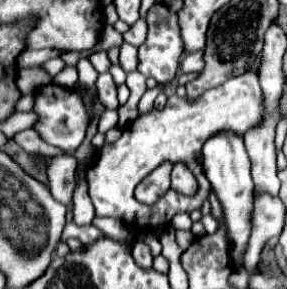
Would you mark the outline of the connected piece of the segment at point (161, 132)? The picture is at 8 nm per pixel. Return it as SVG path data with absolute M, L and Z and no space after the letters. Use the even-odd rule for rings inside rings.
M249 70L241 74L239 78L231 78L225 84L207 90L197 102L187 102L185 98L169 96L165 108L161 110L149 110L145 114L139 114L129 128L123 130L121 138L113 144L107 144L101 148L99 158L95 160L95 166L87 170L87 186L89 196L93 200L97 216L115 218L119 222L125 222L127 228L135 232L151 232L171 226L171 220L179 212L193 212L201 208L201 204L209 198L211 184L207 182L203 174L203 164L199 162L199 154L203 148L203 142L207 138L231 130L235 134L245 134L249 128L259 126L263 122L263 92L259 86L259 76L255 70ZM163 160L179 162L183 160L191 172L195 174L199 182L199 192L191 198L191 206L141 206L133 190L135 186L151 174Z

